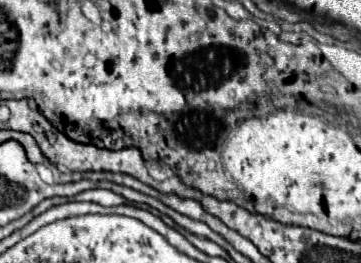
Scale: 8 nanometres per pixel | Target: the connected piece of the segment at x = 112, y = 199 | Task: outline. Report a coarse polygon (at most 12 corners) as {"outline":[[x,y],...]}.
{"outline":[[85,190],[67,202],[97,202],[117,206],[109,190]]}

